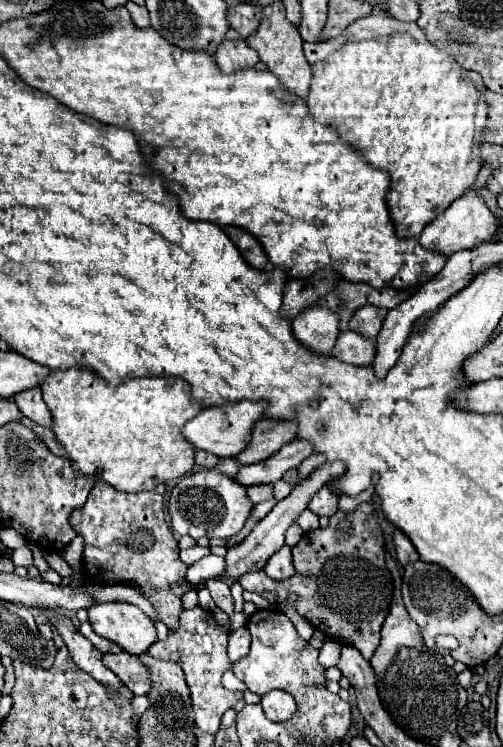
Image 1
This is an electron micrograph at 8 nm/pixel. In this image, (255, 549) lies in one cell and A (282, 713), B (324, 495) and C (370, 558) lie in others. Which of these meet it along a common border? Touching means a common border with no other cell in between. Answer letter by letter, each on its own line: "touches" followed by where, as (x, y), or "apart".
A: apart
B: touches (315, 494)
C: touches (248, 573)

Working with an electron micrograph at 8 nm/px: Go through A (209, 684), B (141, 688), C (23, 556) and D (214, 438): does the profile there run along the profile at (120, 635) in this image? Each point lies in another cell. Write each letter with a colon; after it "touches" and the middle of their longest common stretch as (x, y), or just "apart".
A: touches (151, 645)
B: touches (130, 653)
C: apart
D: apart

